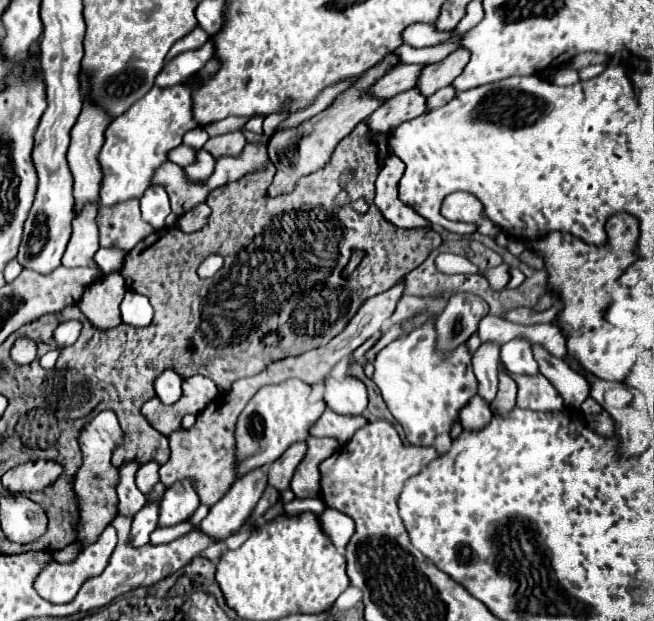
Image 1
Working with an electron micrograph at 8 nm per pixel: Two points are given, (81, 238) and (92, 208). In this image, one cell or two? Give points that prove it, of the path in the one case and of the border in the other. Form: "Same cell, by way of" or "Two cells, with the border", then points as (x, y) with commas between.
Same cell, by way of (84, 223)

